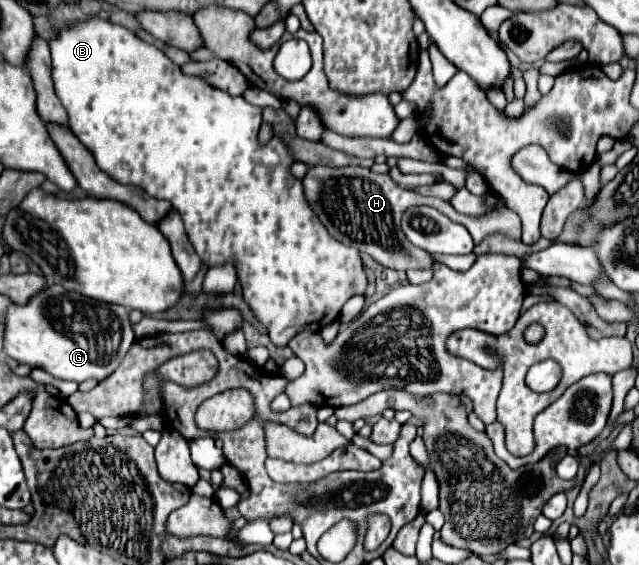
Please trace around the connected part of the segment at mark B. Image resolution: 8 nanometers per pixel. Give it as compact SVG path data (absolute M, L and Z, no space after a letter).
M89 18L87 22L75 22L75 24L65 26L59 32L59 36L49 42L49 48L51 48L51 60L53 60L55 92L69 114L71 132L81 140L81 144L85 144L93 152L97 166L103 172L107 172L113 180L117 180L119 184L139 186L153 198L169 200L173 204L173 208L181 214L181 218L185 222L185 230L189 234L189 240L205 266L223 266L227 262L233 262L233 266L237 268L239 284L245 294L245 302L249 304L255 318L267 328L269 338L275 346L287 346L289 340L293 336L297 336L297 332L303 332L303 330L319 332L321 328L329 326L339 316L343 304L347 302L347 286L353 286L353 290L357 294L365 294L367 276L365 276L363 260L361 260L359 252L351 246L345 246L345 244L333 240L327 234L327 228L317 220L317 214L309 208L309 204L305 204L303 184L299 178L291 176L291 164L295 160L293 160L293 156L289 156L289 148L285 148L285 144L281 144L281 140L277 140L277 138L271 138L271 142L267 142L267 144L259 142L259 138L257 138L259 128L261 128L261 108L259 106L249 104L243 96L233 98L225 90L219 90L219 88L213 88L211 84L205 84L205 80L199 80L199 76L185 76L181 72L181 68L173 60L169 60L159 48L143 42L131 30L127 30L119 24L111 24L107 20L101 20L101 18Z

